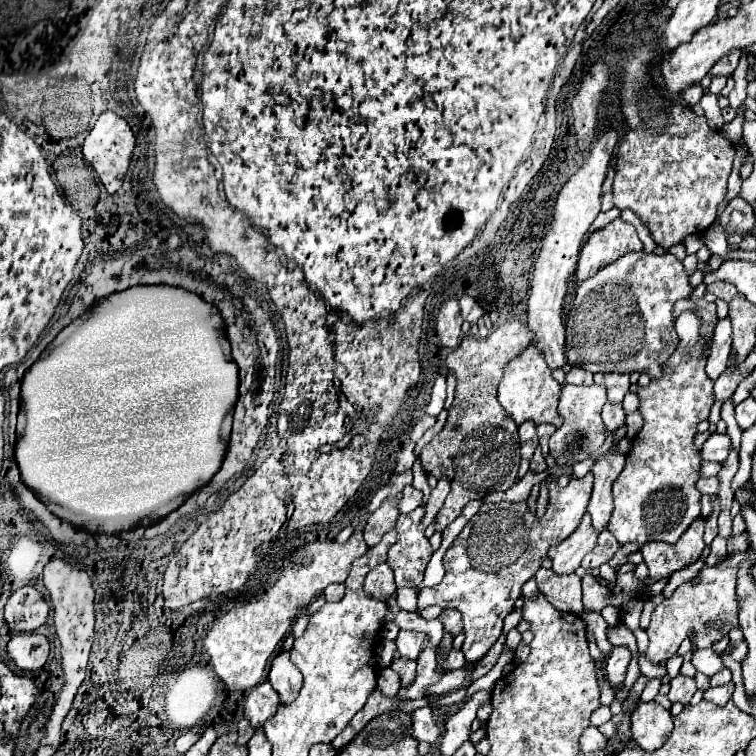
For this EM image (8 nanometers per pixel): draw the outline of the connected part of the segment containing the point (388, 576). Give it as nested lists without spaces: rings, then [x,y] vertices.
[[[386,563],[378,565],[374,571],[366,575],[364,581],[364,593],[376,601],[388,601],[396,591],[394,573],[390,573],[390,567]]]

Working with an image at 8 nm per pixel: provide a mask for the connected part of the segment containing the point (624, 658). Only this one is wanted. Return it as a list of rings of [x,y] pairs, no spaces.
[[[614,647],[606,661],[606,679],[612,687],[618,687],[626,677],[626,667],[632,659],[632,653],[628,647]]]

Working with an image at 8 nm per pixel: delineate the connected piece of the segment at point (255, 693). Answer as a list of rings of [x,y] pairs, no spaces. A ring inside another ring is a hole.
[[[264,681],[248,693],[246,703],[244,703],[244,715],[248,717],[250,725],[258,729],[266,723],[266,719],[272,717],[272,713],[276,713],[278,705],[280,705],[278,693],[272,689],[268,681]]]

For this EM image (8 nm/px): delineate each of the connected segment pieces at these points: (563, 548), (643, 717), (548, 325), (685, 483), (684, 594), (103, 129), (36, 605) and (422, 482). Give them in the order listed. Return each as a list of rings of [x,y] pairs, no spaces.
[[[586,513],[580,521],[580,525],[576,527],[576,531],[564,539],[562,543],[550,547],[548,557],[552,559],[552,569],[556,573],[574,573],[580,567],[580,561],[584,559],[584,555],[588,551],[592,551],[592,547],[596,545],[596,529],[592,527],[592,519]]]
[[[654,701],[640,703],[630,717],[630,727],[638,747],[644,751],[656,751],[672,733],[672,715]]]
[[[614,129],[604,131],[590,147],[588,155],[582,157],[580,161],[582,167],[560,189],[554,201],[552,223],[548,225],[548,231],[542,239],[542,251],[534,265],[530,297],[528,297],[528,327],[534,331],[531,344],[542,349],[546,363],[552,369],[562,369],[566,365],[566,355],[564,355],[566,337],[564,337],[564,319],[562,319],[562,299],[566,295],[566,281],[576,267],[578,251],[582,247],[582,235],[588,231],[588,227],[600,213],[602,183],[606,179],[612,151],[618,143],[618,138]]]
[[[684,311],[676,321],[680,343],[664,363],[662,377],[638,389],[644,427],[632,441],[624,471],[612,485],[614,513],[608,529],[620,543],[620,549],[608,561],[612,571],[628,563],[628,555],[640,551],[648,541],[676,543],[690,523],[700,517],[702,493],[696,489],[696,481],[700,479],[702,455],[694,445],[694,435],[698,423],[708,419],[714,403],[714,383],[704,371],[708,339],[700,333],[700,327],[702,323],[695,320],[694,313]]]
[[[746,553],[728,555],[722,563],[714,565],[714,567],[704,567],[698,573],[698,585],[694,585],[692,581],[682,583],[670,599],[656,605],[650,627],[646,629],[648,639],[650,639],[646,657],[652,663],[664,663],[668,657],[672,657],[678,651],[680,643],[690,633],[696,635],[698,649],[712,647],[714,641],[718,641],[722,635],[728,635],[728,631],[738,623],[736,571],[738,571],[742,557],[746,557]]]
[[[106,111],[106,113],[102,113],[98,117],[94,129],[90,131],[90,135],[84,141],[82,151],[84,151],[84,159],[100,175],[100,181],[106,187],[106,191],[110,195],[114,195],[122,187],[124,175],[126,175],[128,165],[132,161],[132,151],[134,151],[134,135],[132,135],[132,129],[130,129],[130,125],[122,117],[118,117],[112,111]]]
[[[26,585],[10,595],[4,617],[12,631],[28,633],[44,625],[48,613],[50,613],[50,605],[44,601],[42,593],[36,587]]]
[[[416,461],[416,465],[412,467],[412,473],[414,473],[414,481],[412,481],[412,487],[418,487],[420,491],[424,494],[421,506],[425,506],[428,497],[430,497],[430,493],[432,489],[430,489],[430,485],[426,483],[426,473],[424,473],[424,469],[422,469],[422,465]]]

